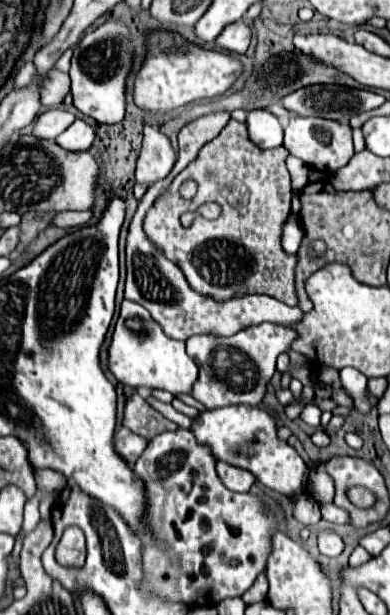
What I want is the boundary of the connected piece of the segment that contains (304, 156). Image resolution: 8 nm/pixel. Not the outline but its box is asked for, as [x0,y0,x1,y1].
[282,116,354,174]

